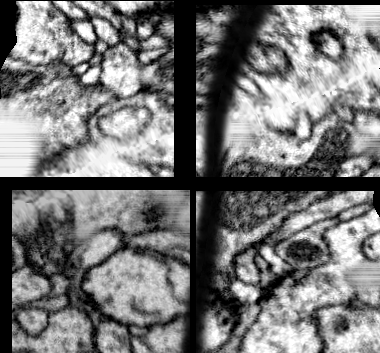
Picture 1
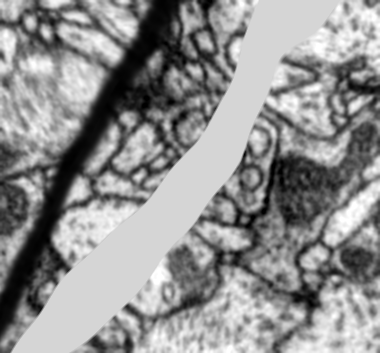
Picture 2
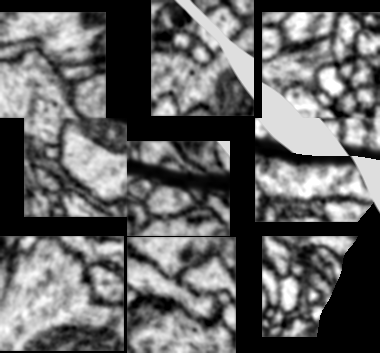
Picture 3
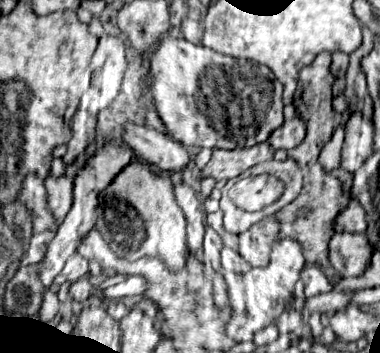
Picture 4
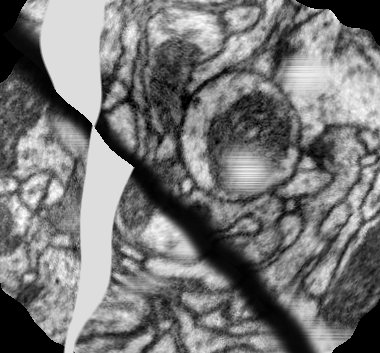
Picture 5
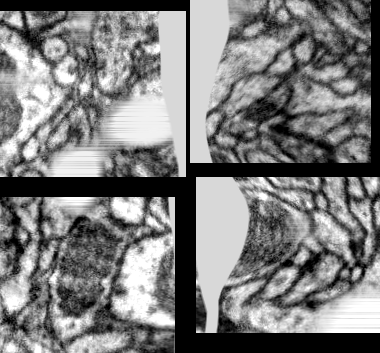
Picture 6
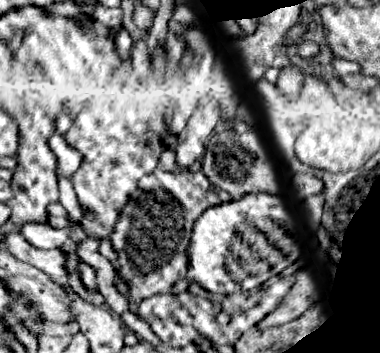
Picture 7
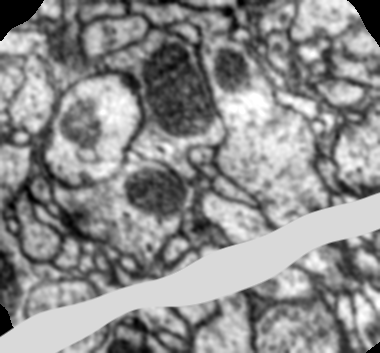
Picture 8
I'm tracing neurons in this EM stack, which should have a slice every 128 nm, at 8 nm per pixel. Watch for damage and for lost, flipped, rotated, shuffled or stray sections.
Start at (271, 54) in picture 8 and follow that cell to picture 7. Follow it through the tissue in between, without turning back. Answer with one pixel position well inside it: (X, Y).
(60, 68)

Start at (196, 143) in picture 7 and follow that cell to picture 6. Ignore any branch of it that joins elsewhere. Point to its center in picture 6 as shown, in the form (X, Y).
(127, 206)

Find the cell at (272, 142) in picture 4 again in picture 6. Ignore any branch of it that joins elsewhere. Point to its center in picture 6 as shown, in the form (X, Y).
(335, 239)

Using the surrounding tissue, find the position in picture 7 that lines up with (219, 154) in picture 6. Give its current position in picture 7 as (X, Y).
(233, 154)

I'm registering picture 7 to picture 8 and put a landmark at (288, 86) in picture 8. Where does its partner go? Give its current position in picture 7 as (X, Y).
(57, 174)

